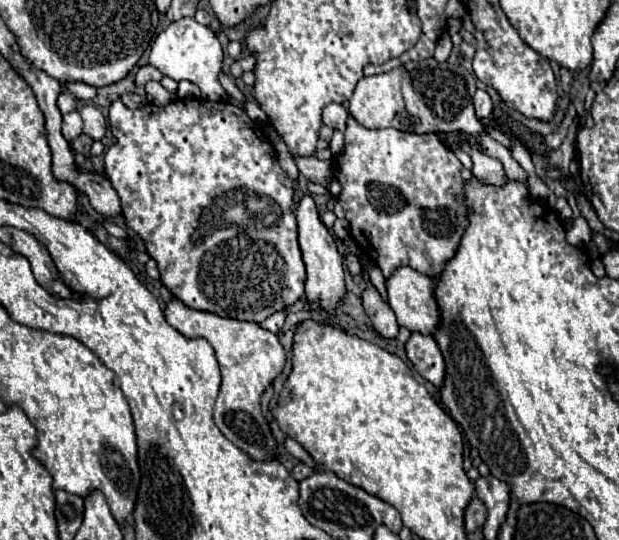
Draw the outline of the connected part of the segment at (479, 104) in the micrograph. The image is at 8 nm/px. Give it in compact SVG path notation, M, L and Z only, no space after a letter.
M484 89L476 91L476 95L474 95L474 109L476 109L478 119L490 117L490 113L492 113L492 99L490 99L490 95Z

